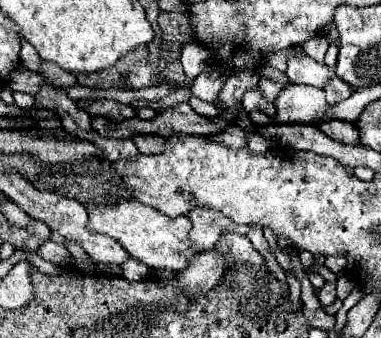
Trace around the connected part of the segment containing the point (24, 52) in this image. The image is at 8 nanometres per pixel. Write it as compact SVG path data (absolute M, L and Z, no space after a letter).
M21 39L21 63L31 71L39 71L39 65L41 65L39 53L25 39Z

